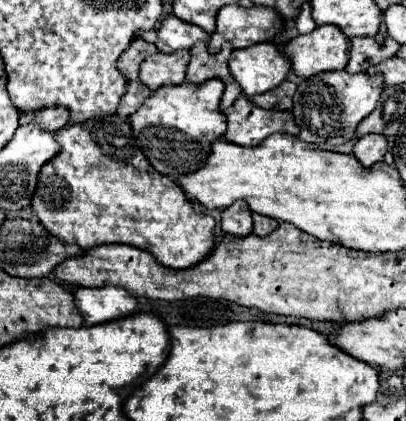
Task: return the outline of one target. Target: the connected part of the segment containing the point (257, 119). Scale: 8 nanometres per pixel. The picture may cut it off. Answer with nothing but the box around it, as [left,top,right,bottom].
[225,94,299,146]

